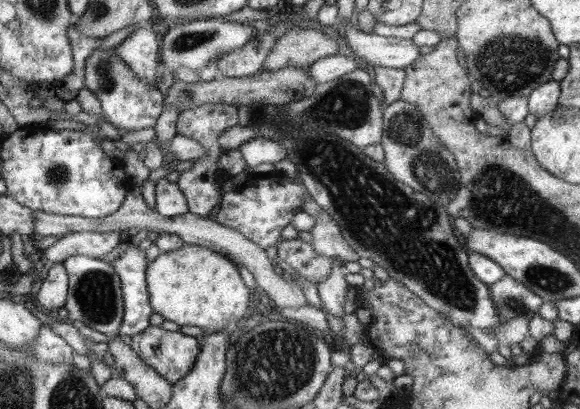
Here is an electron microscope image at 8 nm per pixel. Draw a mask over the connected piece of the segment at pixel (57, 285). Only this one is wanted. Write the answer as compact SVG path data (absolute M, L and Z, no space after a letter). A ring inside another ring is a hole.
M56 263L48 273L47 278L38 290L36 298L38 302L54 314L55 311L64 306L69 292L69 275L62 263Z

